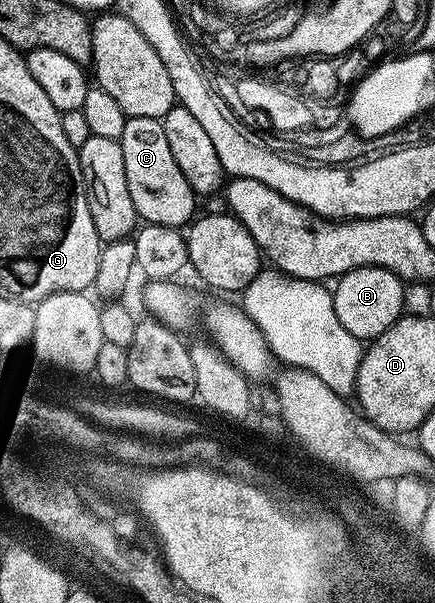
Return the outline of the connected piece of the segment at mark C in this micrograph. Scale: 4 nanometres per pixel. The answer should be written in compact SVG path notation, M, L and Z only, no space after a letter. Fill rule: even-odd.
M139 116L129 117L121 141L124 150L124 174L128 178L128 194L132 194L132 206L136 206L139 217L145 223L169 228L181 229L189 225L196 216L196 197L184 174L180 174L176 158L172 158L172 150L168 147L168 137L164 135L162 121Z

